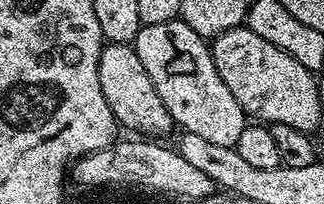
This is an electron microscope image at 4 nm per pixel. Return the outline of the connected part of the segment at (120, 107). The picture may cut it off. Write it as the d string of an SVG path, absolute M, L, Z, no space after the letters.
M125 42L103 45L100 56L100 92L104 92L104 100L108 100L108 108L112 108L114 121L119 127L139 130L142 136L162 136L158 134L166 134L175 129L172 116L168 108L164 108L164 100L160 100L133 45Z

